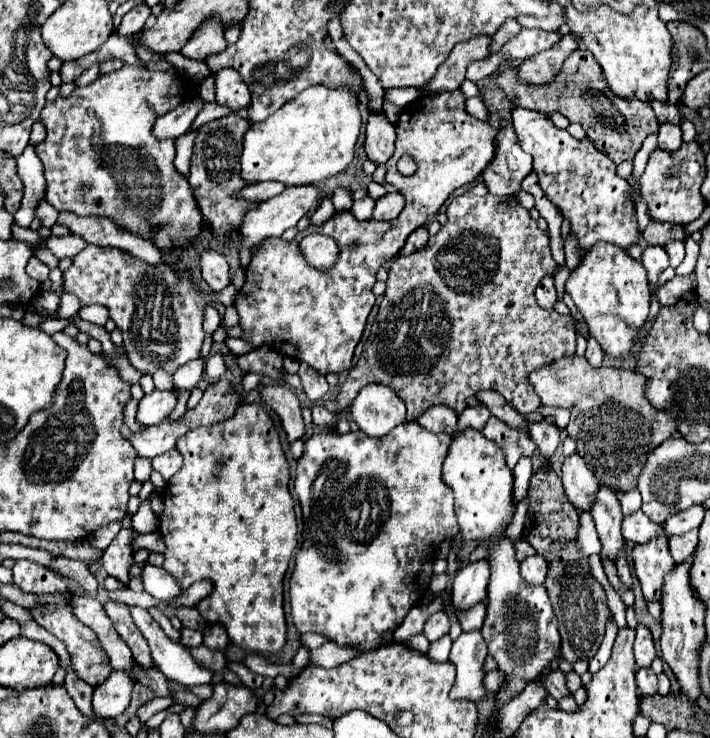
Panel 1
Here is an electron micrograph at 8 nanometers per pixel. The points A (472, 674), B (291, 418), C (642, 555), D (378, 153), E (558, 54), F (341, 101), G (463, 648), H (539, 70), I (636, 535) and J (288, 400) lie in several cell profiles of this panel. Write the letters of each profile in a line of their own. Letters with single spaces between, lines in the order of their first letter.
A G
B J
C
D
E H
F
I

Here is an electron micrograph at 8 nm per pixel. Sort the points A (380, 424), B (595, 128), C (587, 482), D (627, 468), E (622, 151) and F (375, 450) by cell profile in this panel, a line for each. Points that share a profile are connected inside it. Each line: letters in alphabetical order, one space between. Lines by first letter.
A
B E
C
D
F

